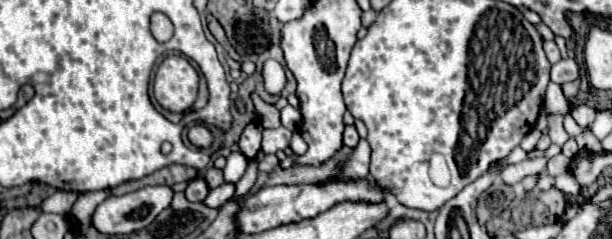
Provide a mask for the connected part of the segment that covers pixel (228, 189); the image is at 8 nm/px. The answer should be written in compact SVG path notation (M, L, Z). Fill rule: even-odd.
M222 183L220 187L216 187L208 193L208 197L204 199L204 205L210 207L210 209L216 209L216 207L224 205L232 195L234 195L234 185L232 183Z

